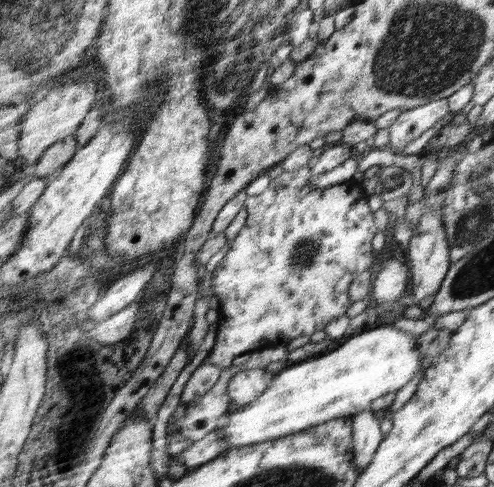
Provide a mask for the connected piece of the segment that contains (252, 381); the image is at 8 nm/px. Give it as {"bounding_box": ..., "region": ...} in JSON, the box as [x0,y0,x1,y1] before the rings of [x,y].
{"bounding_box":[226,369,274,406],"region":[[[249,369],[231,377],[226,394],[234,406],[254,402],[270,388],[274,376],[264,369]]]}

